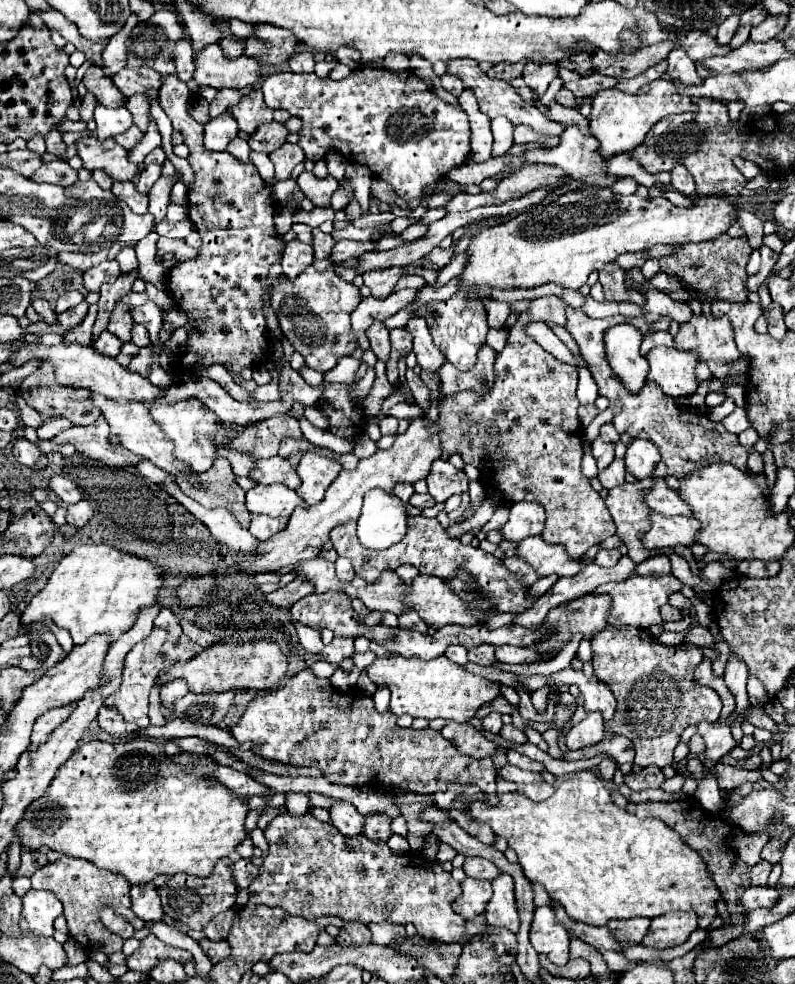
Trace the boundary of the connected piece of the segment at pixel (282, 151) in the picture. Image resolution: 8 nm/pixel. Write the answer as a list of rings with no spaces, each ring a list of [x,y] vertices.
[[[283,144],[279,150],[271,152],[269,158],[275,164],[273,182],[279,182],[279,180],[287,180],[291,176],[293,168],[305,160],[305,154],[297,144]]]

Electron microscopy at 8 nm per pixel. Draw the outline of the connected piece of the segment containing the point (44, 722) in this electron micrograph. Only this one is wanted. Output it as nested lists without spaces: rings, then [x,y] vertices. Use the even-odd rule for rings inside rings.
[[[69,704],[63,708],[49,710],[47,714],[41,714],[33,726],[29,750],[35,750],[35,746],[39,746],[39,742],[47,742],[47,734],[51,734],[51,730],[55,730],[55,726],[59,726],[59,722],[65,722],[73,708],[75,708],[75,704]]]

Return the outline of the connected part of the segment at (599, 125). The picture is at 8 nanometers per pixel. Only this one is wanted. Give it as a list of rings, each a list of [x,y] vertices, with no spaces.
[[[669,78],[653,80],[643,88],[643,94],[625,94],[617,88],[603,90],[593,98],[593,110],[591,110],[591,134],[599,140],[601,148],[599,154],[603,158],[611,158],[617,154],[631,152],[635,146],[643,142],[647,132],[653,124],[657,124],[661,118],[681,112],[695,112],[697,106],[691,102],[689,96],[683,96],[677,92],[677,86]]]

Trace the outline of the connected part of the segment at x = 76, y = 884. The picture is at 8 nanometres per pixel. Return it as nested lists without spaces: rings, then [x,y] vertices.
[[[59,858],[53,864],[47,864],[43,868],[39,868],[33,876],[31,876],[33,888],[35,890],[51,890],[61,902],[63,902],[63,916],[67,918],[67,926],[71,936],[83,944],[89,950],[99,950],[103,954],[113,954],[119,952],[123,946],[123,938],[111,934],[97,918],[97,912],[103,906],[111,906],[117,914],[125,916],[135,930],[141,930],[145,926],[145,922],[141,918],[135,916],[135,912],[131,910],[131,898],[129,898],[129,882],[127,878],[123,878],[121,874],[115,872],[107,872],[97,868],[93,862],[81,860],[81,858]]]

